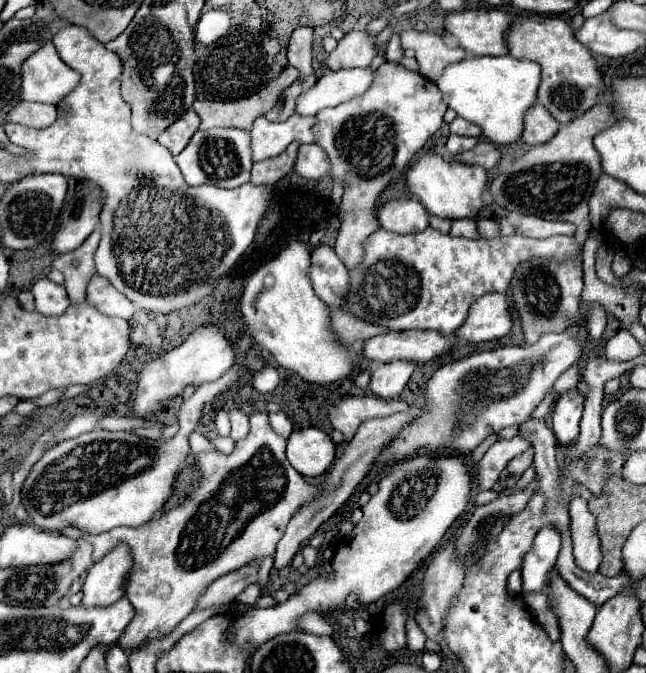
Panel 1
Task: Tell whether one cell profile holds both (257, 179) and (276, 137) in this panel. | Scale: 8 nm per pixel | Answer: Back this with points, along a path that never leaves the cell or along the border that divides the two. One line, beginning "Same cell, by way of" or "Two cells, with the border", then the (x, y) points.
Two cells, with the border (253, 162), (262, 162), (270, 159), (270, 157), (276, 157), (276, 155), (283, 153), (288, 148), (288, 145), (295, 142)

